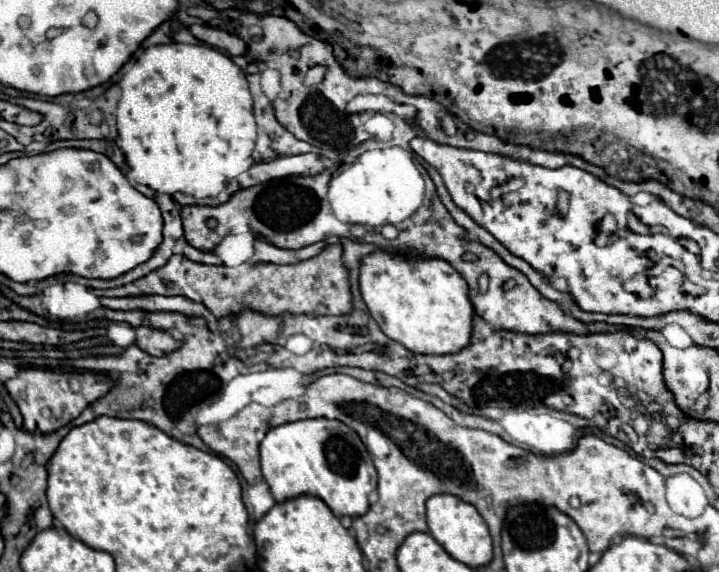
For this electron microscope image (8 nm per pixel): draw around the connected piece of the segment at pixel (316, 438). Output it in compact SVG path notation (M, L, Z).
M312 418L272 428L260 442L260 462L262 462L262 478L268 484L276 502L284 502L300 494L316 494L338 518L342 516L356 518L366 514L370 508L370 496L376 490L376 468L372 464L368 450L364 448L358 434L338 420Z

